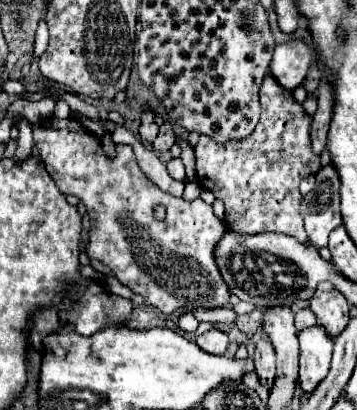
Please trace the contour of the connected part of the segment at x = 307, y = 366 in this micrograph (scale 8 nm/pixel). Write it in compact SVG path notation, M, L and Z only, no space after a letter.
M311 326L299 332L299 388L311 394L315 386L329 374L333 340L321 326Z

